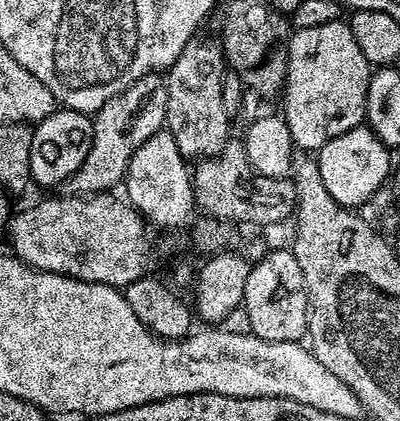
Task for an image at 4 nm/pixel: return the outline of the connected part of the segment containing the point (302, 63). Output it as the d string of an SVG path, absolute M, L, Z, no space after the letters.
M345 20L291 32L280 113L286 118L288 131L292 131L292 139L299 150L320 150L324 143L336 139L336 135L357 129L366 121L371 72L371 63L360 51Z

